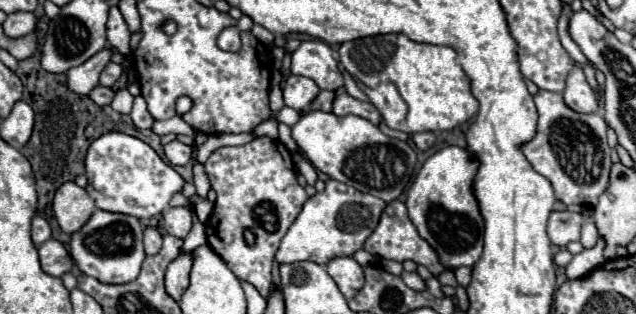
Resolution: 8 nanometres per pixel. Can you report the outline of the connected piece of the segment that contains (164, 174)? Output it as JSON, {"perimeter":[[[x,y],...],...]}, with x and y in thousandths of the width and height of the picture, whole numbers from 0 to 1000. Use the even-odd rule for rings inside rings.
{"perimeter":[[[171,420],[153,439],[153,452],[137,478],[134,535],[140,567],[137,611],[153,662],[215,694],[250,688],[263,662],[269,624],[285,611],[291,586],[291,573],[259,522],[234,459],[190,420]]]}

